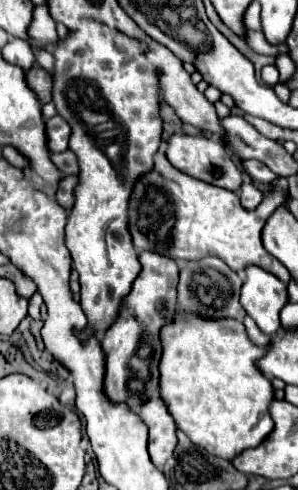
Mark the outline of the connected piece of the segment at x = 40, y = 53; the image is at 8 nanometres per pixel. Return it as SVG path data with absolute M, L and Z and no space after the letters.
M33 48L33 52L35 52L35 56L37 56L37 66L41 66L41 68L45 68L47 72L55 72L55 58L43 48Z

